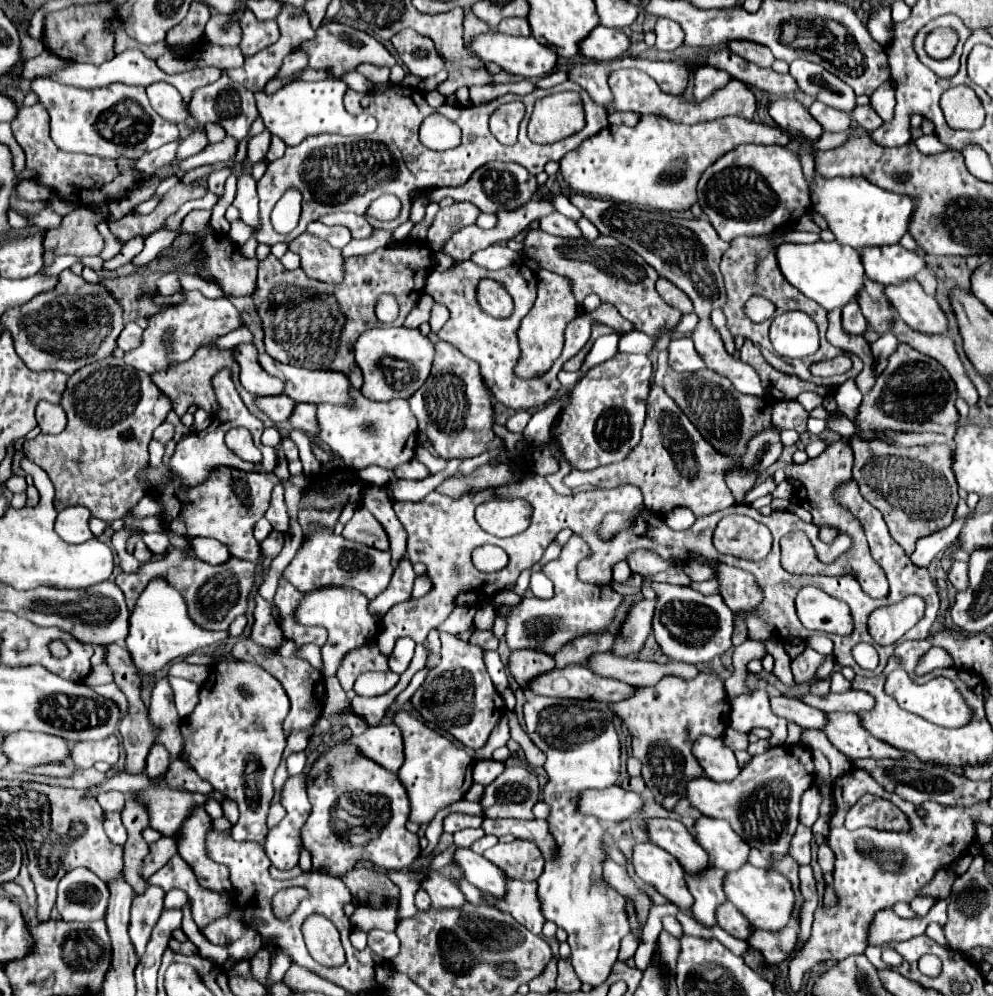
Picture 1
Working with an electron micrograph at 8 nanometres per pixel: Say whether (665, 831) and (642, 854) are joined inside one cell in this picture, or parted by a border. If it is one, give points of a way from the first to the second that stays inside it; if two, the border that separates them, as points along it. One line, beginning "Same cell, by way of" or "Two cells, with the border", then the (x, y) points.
Two cells, with the border (650, 842), (659, 845), (659, 847), (671, 853), (683, 866), (686, 874)

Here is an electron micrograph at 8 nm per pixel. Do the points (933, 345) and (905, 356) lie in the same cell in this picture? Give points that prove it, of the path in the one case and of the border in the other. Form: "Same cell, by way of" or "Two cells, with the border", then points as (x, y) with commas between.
Two cells, with the border (900, 342), (906, 343), (919, 351), (919, 353), (924, 353), (939, 361), (951, 374), (958, 391), (958, 398)

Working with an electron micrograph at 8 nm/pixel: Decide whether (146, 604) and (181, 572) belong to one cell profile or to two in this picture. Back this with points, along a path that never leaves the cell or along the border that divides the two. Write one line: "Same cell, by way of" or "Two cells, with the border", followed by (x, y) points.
Two cells, with the border (130, 612), (135, 609), (137, 599), (145, 590), (145, 587), (147, 587), (149, 581), (161, 576), (165, 577), (173, 587), (182, 592), (191, 618)

